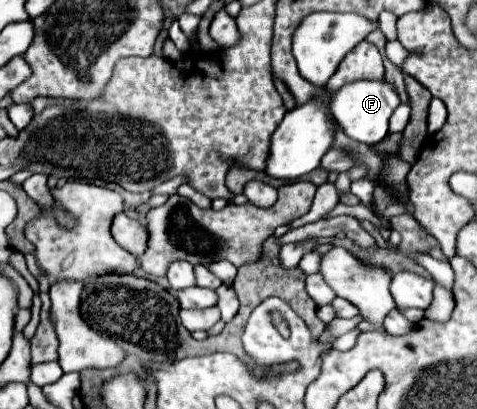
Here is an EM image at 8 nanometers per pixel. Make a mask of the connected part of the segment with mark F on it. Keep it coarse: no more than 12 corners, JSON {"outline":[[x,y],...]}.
{"outline":[[356,80],[330,108],[346,136],[376,144],[398,108],[386,80]]}

